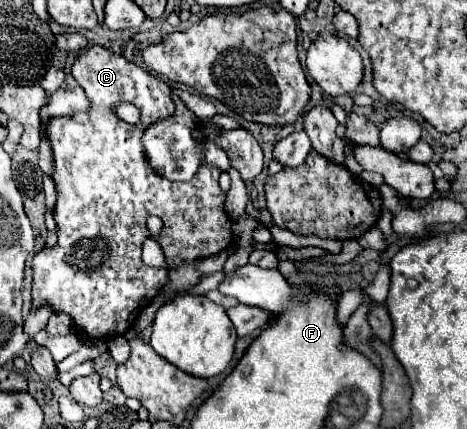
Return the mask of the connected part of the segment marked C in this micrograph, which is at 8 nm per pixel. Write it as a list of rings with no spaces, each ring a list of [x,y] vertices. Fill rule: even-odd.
[[[92,46],[80,54],[72,66],[72,76],[84,88],[90,108],[76,116],[60,116],[44,122],[44,136],[54,154],[54,182],[58,190],[58,200],[54,206],[56,220],[56,246],[44,246],[32,258],[32,310],[50,306],[52,312],[64,312],[72,316],[76,330],[86,334],[90,342],[110,340],[112,336],[122,336],[130,330],[144,306],[164,288],[168,282],[168,272],[178,268],[178,264],[192,264],[196,260],[208,258],[234,243],[231,219],[224,212],[224,192],[218,186],[220,170],[214,166],[204,166],[188,182],[170,182],[158,176],[146,162],[142,148],[142,132],[148,124],[166,118],[174,112],[174,102],[170,98],[170,86],[152,76],[148,70],[128,62],[124,56],[110,52],[104,46]],[[120,102],[134,104],[140,110],[140,122],[128,124],[120,120],[114,108]],[[158,216],[162,220],[162,230],[156,236],[160,242],[166,266],[150,268],[142,262],[142,242],[150,238],[146,228],[146,218]]]

